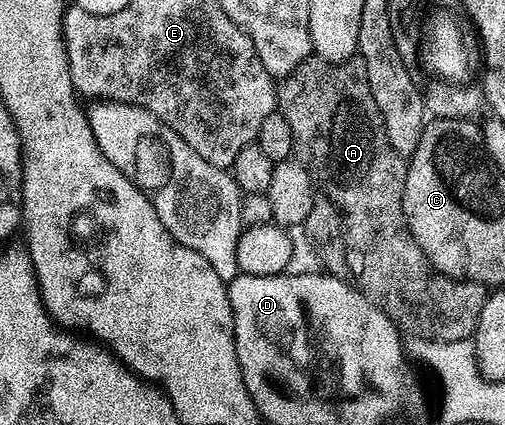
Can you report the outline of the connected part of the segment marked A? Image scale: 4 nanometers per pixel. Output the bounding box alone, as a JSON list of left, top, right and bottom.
[277,56,489,342]

